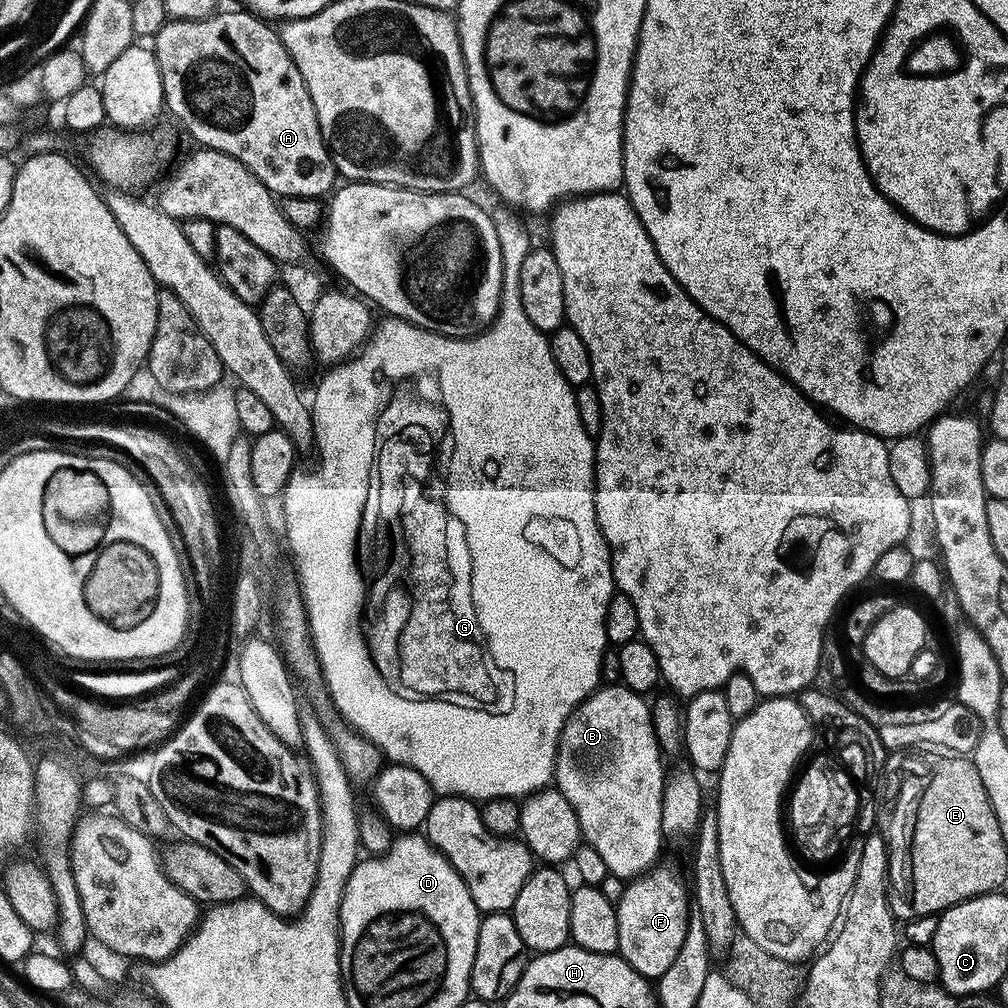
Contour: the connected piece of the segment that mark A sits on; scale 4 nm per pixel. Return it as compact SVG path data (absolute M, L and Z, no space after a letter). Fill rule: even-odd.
M220 10L207 16L204 20L169 19L158 30L154 37L154 51L158 70L162 74L164 107L169 113L172 111L173 118L197 140L195 143L199 147L213 148L222 154L230 154L230 158L238 158L238 162L242 162L242 166L250 169L277 197L323 197L323 192L328 194L333 191L334 185L337 183L335 180L338 180L338 169L332 153L328 150L328 143L322 138L322 130L318 126L318 114L314 110L314 102L306 90L306 82L302 82L302 74L298 74L298 66L294 66L290 54L285 50L283 42L280 41L277 29L251 11L243 11L223 12Z

